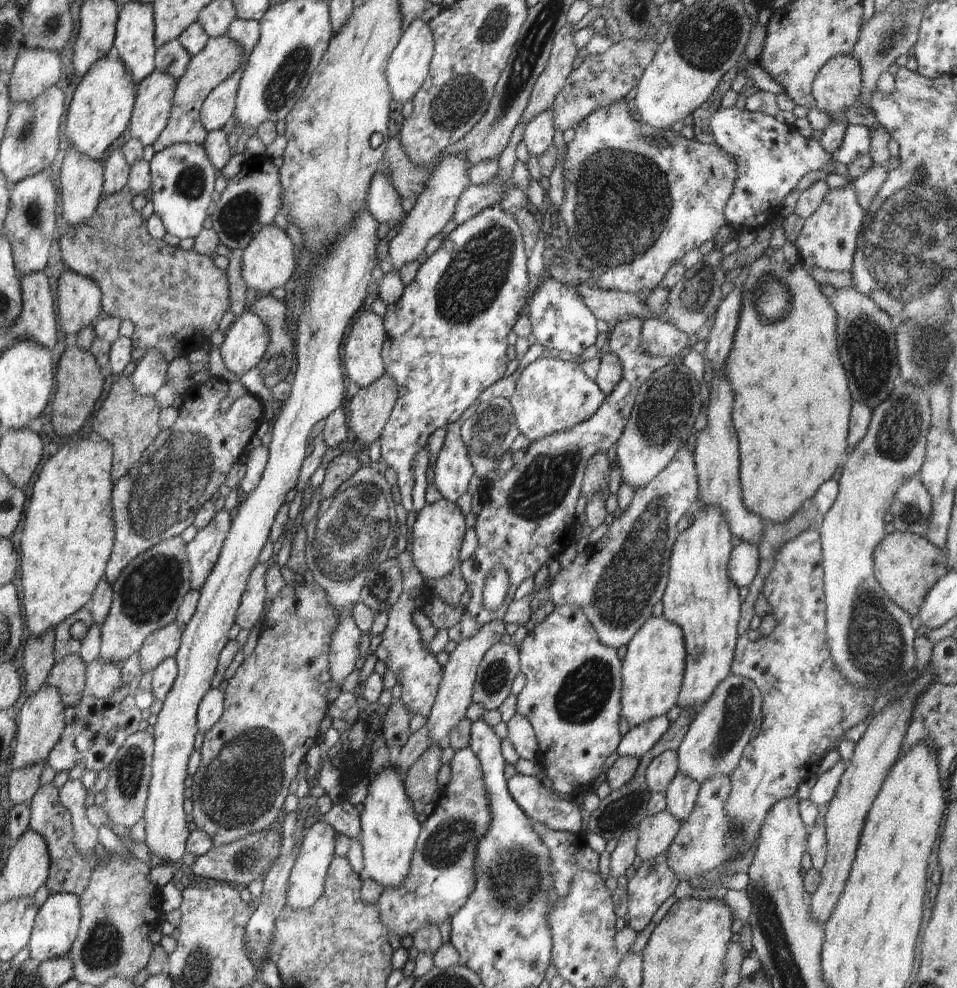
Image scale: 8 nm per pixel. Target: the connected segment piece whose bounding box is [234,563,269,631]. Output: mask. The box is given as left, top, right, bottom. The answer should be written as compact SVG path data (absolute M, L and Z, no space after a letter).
M258 563L246 580L246 588L244 588L244 594L242 594L234 620L242 629L250 631L252 628L259 627L260 616L262 616L268 596L265 588L265 575L269 570L268 566L268 563Z

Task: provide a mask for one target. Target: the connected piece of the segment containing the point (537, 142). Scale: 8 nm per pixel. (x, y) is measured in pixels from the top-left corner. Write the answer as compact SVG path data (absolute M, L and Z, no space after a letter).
M550 107L536 114L526 124L523 141L526 143L530 156L540 158L552 146L554 133L554 110Z

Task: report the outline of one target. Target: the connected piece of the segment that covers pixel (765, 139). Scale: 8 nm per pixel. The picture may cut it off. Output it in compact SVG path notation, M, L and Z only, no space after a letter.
M736 107L714 112L710 129L715 145L734 160L738 172L732 196L725 207L725 222L730 228L753 230L770 226L780 216L786 196L806 174L823 170L830 160L848 166L856 158L868 155L872 142L868 126L847 125L842 145L836 154L828 154L818 141L804 138L794 125L782 124L764 112L748 112Z

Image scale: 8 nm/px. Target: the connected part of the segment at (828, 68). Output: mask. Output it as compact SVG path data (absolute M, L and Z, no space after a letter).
M852 55L834 56L818 72L812 96L816 107L829 117L842 117L862 91L861 68Z

